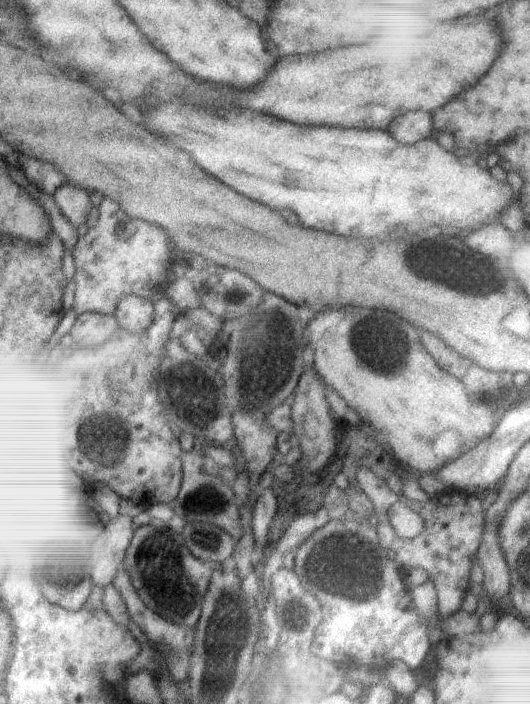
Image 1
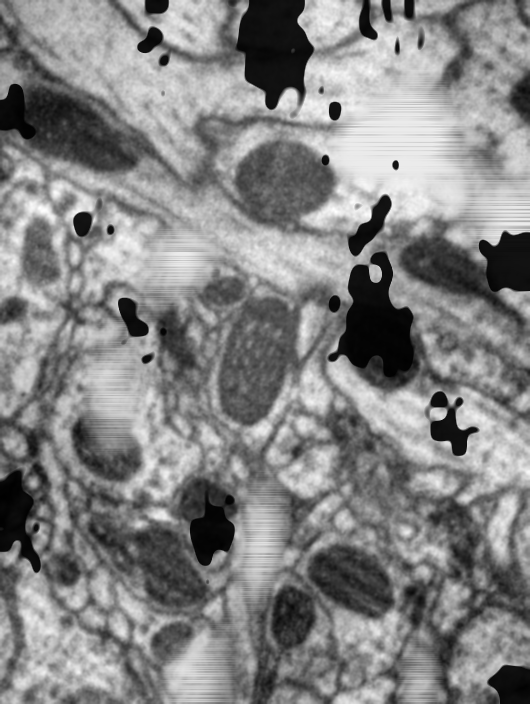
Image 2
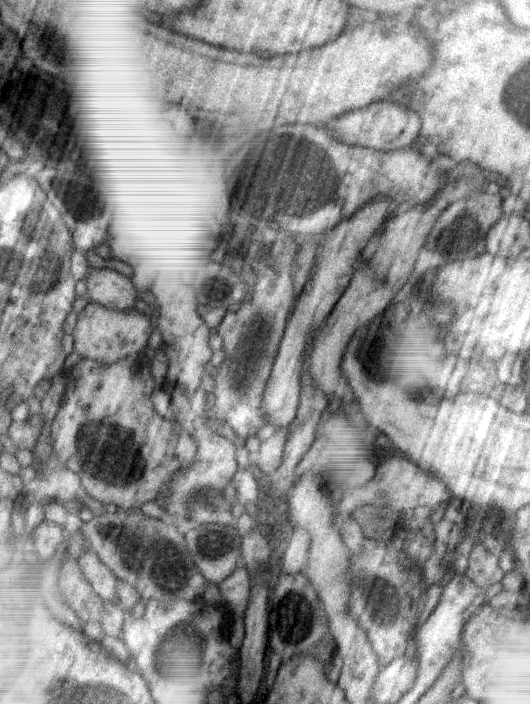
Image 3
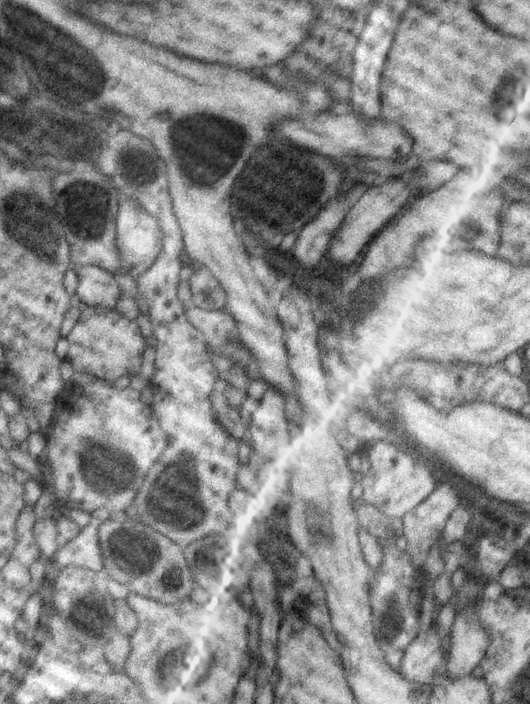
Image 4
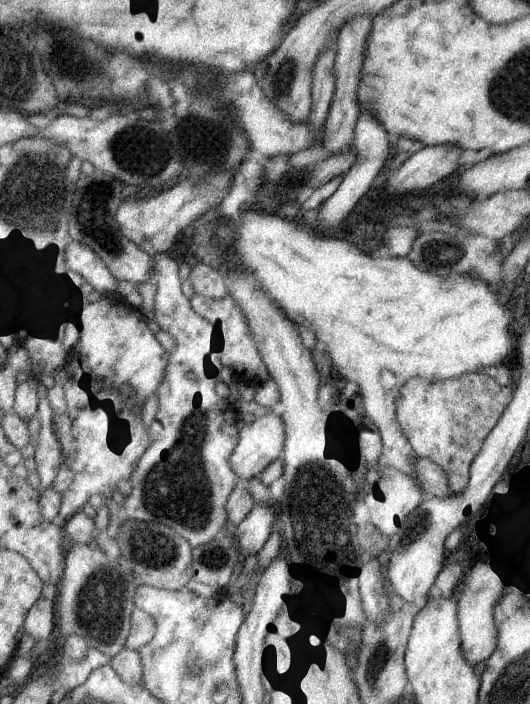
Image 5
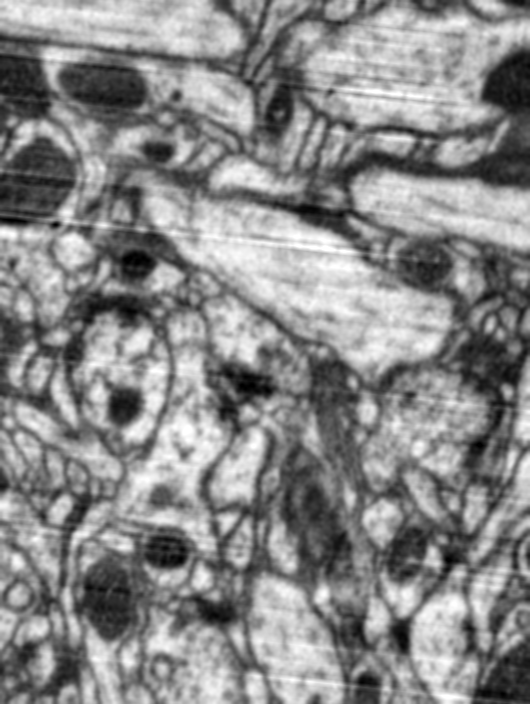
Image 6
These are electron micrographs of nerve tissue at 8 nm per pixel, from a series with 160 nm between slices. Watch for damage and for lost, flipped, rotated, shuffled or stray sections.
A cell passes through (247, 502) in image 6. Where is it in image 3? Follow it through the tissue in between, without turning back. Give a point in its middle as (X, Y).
(338, 258)

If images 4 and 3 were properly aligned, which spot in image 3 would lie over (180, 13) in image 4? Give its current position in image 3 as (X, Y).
(184, 5)

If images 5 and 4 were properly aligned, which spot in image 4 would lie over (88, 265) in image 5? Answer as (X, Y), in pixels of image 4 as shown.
(84, 273)

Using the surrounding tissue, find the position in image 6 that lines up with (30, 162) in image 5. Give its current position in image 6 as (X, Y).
(30, 162)

